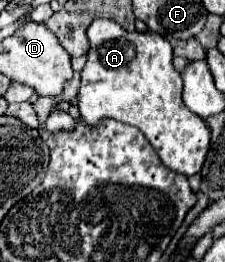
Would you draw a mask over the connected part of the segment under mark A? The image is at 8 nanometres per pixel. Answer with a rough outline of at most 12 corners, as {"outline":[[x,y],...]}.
{"outline":[[89,27],[81,121],[133,125],[197,175],[209,127],[181,99],[169,41]]}

